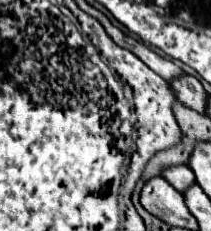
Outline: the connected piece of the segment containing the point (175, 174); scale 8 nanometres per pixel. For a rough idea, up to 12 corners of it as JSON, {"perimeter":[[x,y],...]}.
{"perimeter":[[186,165],[166,167],[162,177],[180,193],[194,185]]}

